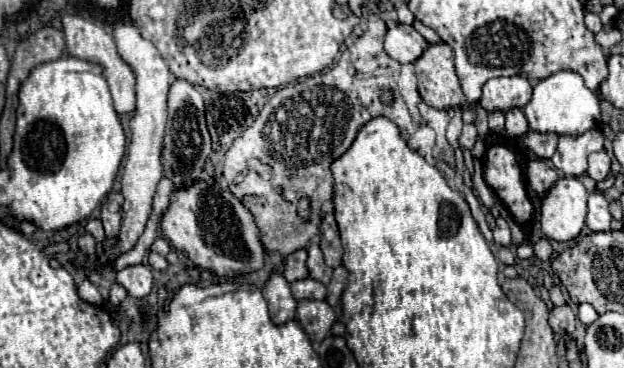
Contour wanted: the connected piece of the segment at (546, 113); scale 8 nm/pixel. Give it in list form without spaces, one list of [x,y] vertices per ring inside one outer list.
[[[558,71],[558,73],[552,73],[550,77],[538,81],[538,85],[534,87],[532,99],[524,107],[524,115],[526,115],[532,131],[578,137],[584,131],[598,125],[598,121],[600,121],[600,99],[596,97],[596,93],[592,93],[584,85],[584,81],[578,73]]]

